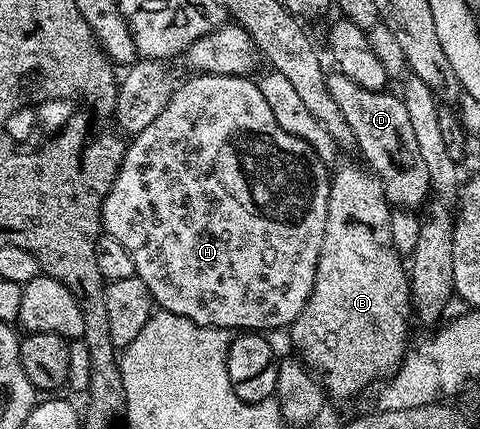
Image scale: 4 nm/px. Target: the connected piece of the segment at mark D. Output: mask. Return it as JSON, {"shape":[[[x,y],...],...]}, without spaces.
{"shape":[[[337,73],[327,74],[326,84],[332,101],[336,101],[336,109],[344,113],[344,121],[352,129],[357,150],[362,150],[366,158],[365,166],[382,182],[386,198],[398,209],[421,208],[432,195],[430,178],[401,98],[397,94],[389,95],[386,89],[364,89],[364,85],[356,85],[356,81],[348,81],[348,77]]]}

